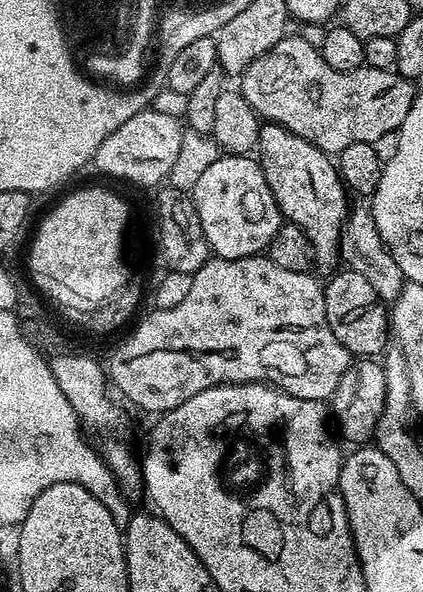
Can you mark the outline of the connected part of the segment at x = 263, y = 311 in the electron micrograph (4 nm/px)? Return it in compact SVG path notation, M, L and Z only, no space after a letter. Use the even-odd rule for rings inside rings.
M259 254L242 259L211 257L192 277L187 301L175 305L175 309L150 310L149 316L114 349L107 362L107 375L116 390L118 387L143 410L156 413L175 409L195 393L221 383L272 383L295 397L332 400L351 356L327 325L325 289L317 284L313 273L282 269Z

